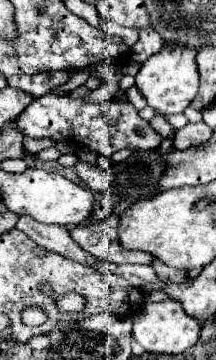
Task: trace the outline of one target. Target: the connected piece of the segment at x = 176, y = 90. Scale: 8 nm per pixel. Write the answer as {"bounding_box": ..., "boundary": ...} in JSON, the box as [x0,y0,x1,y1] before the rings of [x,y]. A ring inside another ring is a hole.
{"bounding_box":[135,46,199,116],"boundary":[[[169,46],[169,50],[163,48],[159,54],[143,62],[141,70],[135,76],[135,86],[139,94],[147,100],[147,104],[155,110],[155,114],[159,116],[181,114],[193,102],[199,88],[195,54],[197,54],[195,50],[181,50],[181,46]]]}

